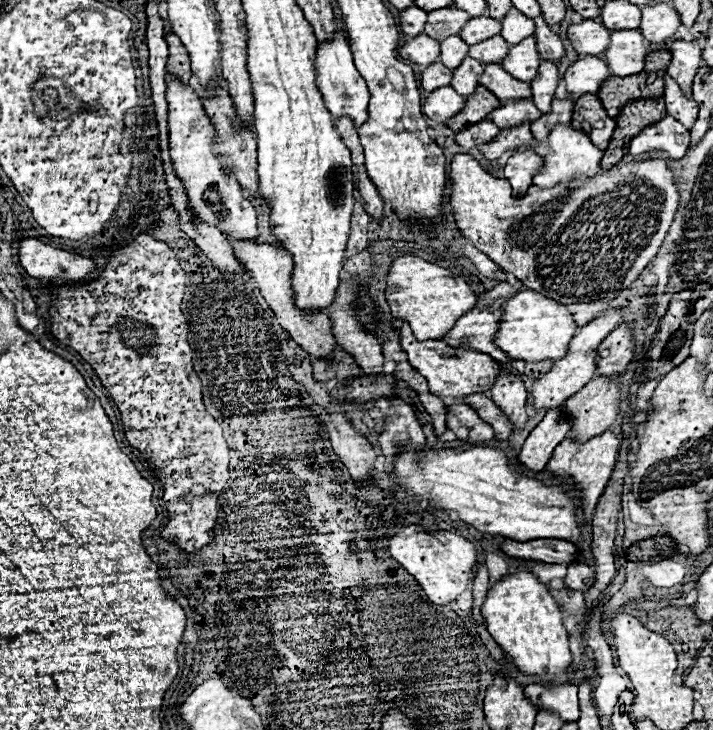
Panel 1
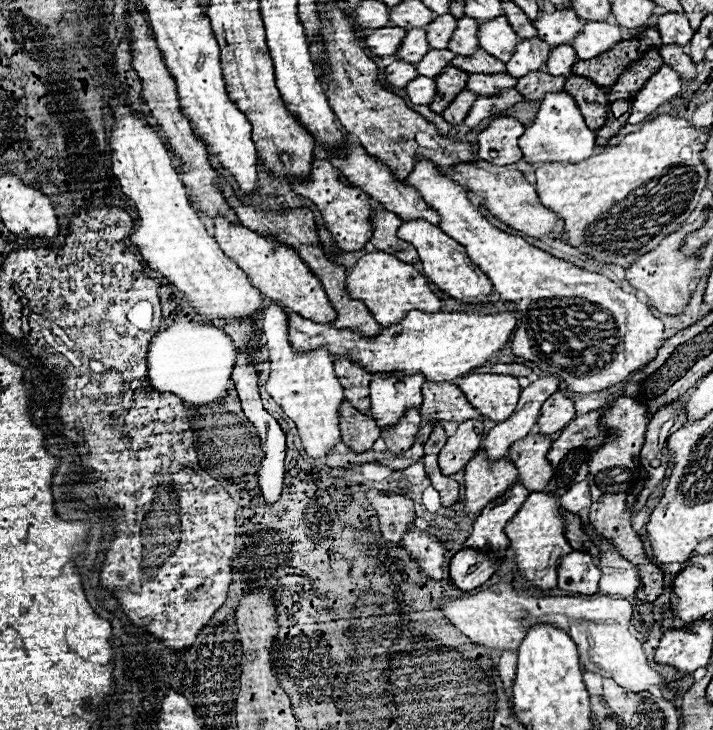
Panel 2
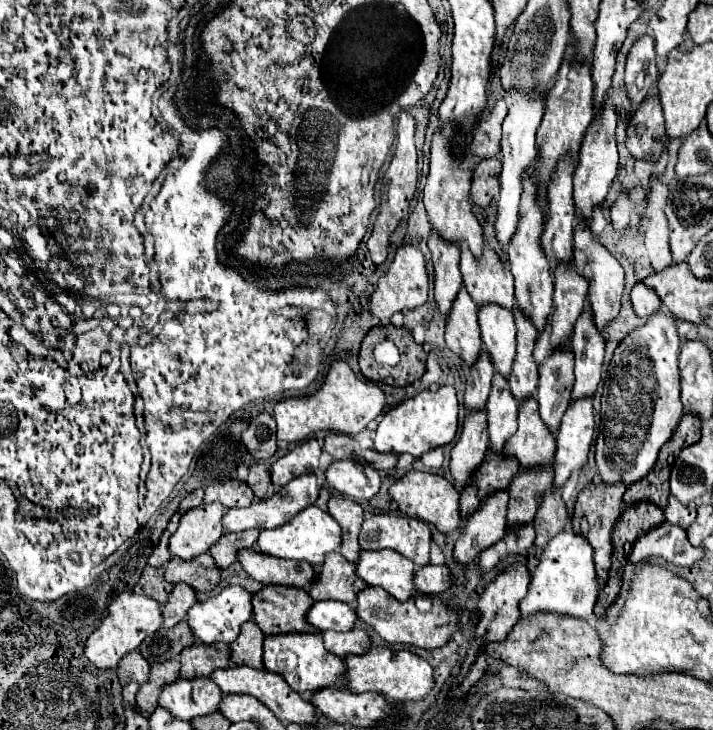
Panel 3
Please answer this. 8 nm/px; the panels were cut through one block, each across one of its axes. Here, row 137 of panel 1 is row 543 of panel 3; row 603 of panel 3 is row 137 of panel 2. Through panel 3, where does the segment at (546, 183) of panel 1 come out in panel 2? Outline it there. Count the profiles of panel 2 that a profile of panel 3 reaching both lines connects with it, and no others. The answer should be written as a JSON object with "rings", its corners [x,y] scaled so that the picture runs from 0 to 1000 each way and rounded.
{"rings":[[[797,126],[785,129],[766,129],[757,151],[749,162],[749,167],[738,175],[735,186],[727,192],[735,222],[743,227],[763,225],[763,222],[788,222],[788,225],[808,225],[813,219],[822,219],[833,211],[836,203],[836,184],[819,170],[819,162],[805,140],[805,134]]]}

